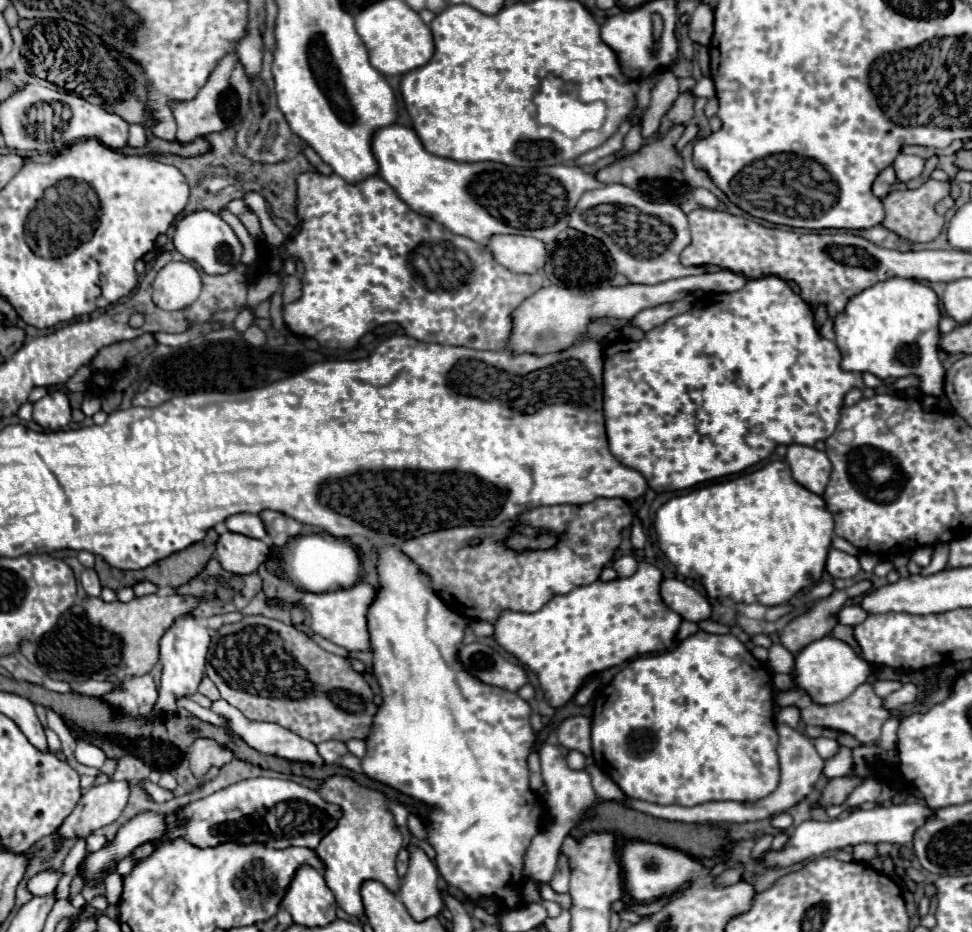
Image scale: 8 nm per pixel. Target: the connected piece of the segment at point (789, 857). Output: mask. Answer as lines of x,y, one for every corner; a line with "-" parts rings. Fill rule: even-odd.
892,805
892,807
876,807
870,811
858,809
854,813
850,813
844,819
834,819
834,821
826,821
826,823
818,823
818,821
806,821
800,827
796,827
796,831
792,833
790,841
786,843
786,847
782,851
768,851
762,859
764,865
768,867
788,867
794,863
802,863
806,859
812,857
820,857
826,851
840,851
846,847
854,847
854,845
862,845
862,843
894,843
894,845
904,845
912,841
914,831
926,821
926,817
932,813
934,809
926,807
926,805

